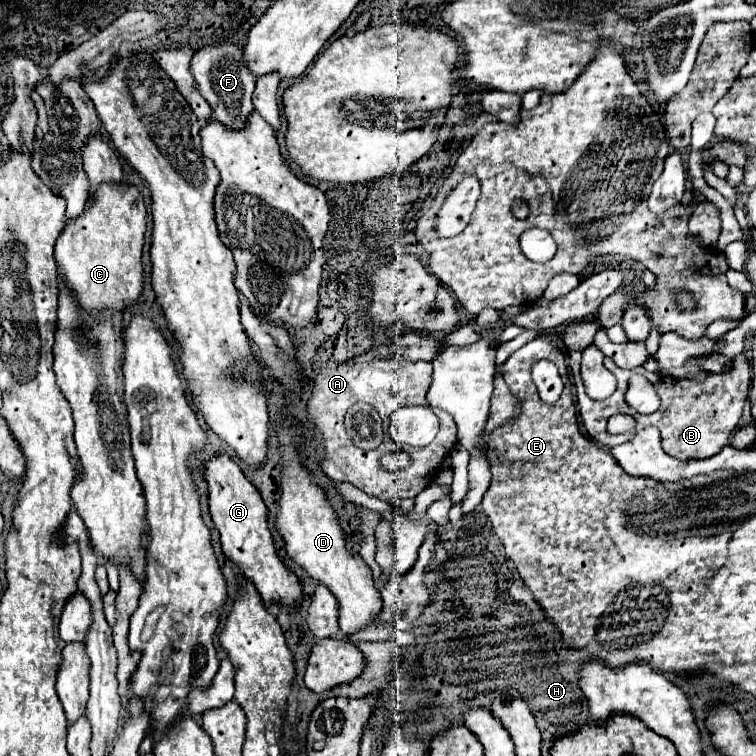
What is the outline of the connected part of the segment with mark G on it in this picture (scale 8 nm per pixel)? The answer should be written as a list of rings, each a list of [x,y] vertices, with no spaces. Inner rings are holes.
[[[218,454],[206,460],[204,480],[208,486],[208,510],[216,530],[220,532],[222,552],[226,558],[238,564],[242,576],[246,576],[256,586],[266,604],[278,602],[288,608],[296,608],[302,600],[302,586],[274,550],[272,534],[268,530],[268,508],[262,502],[258,490],[248,482],[240,466],[228,454]]]

